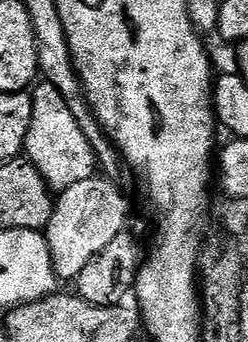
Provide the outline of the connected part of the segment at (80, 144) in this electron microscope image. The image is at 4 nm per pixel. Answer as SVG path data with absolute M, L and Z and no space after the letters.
M46 80L40 81L30 91L30 95L33 100L33 120L27 133L26 161L33 163L37 172L41 172L47 185L55 192L61 192L77 184L77 180L96 177L95 153L89 140L85 140L85 132L81 132L80 125L73 118L73 112L69 110L65 96Z

